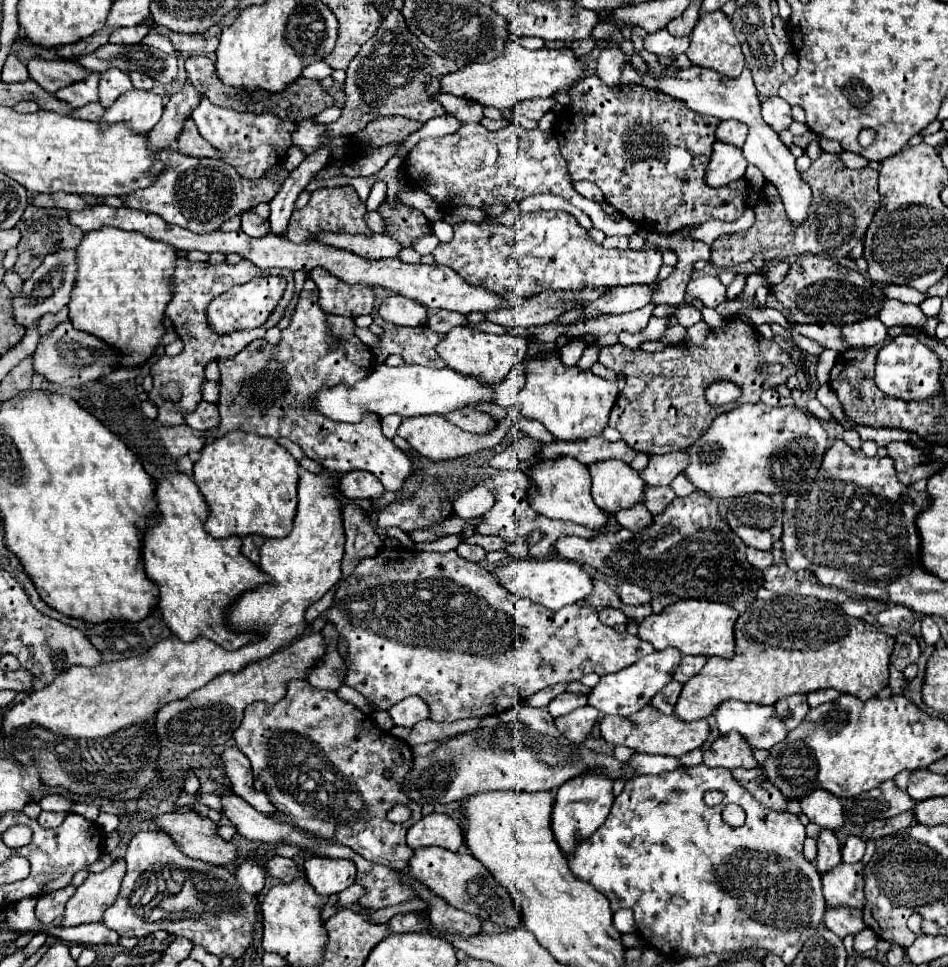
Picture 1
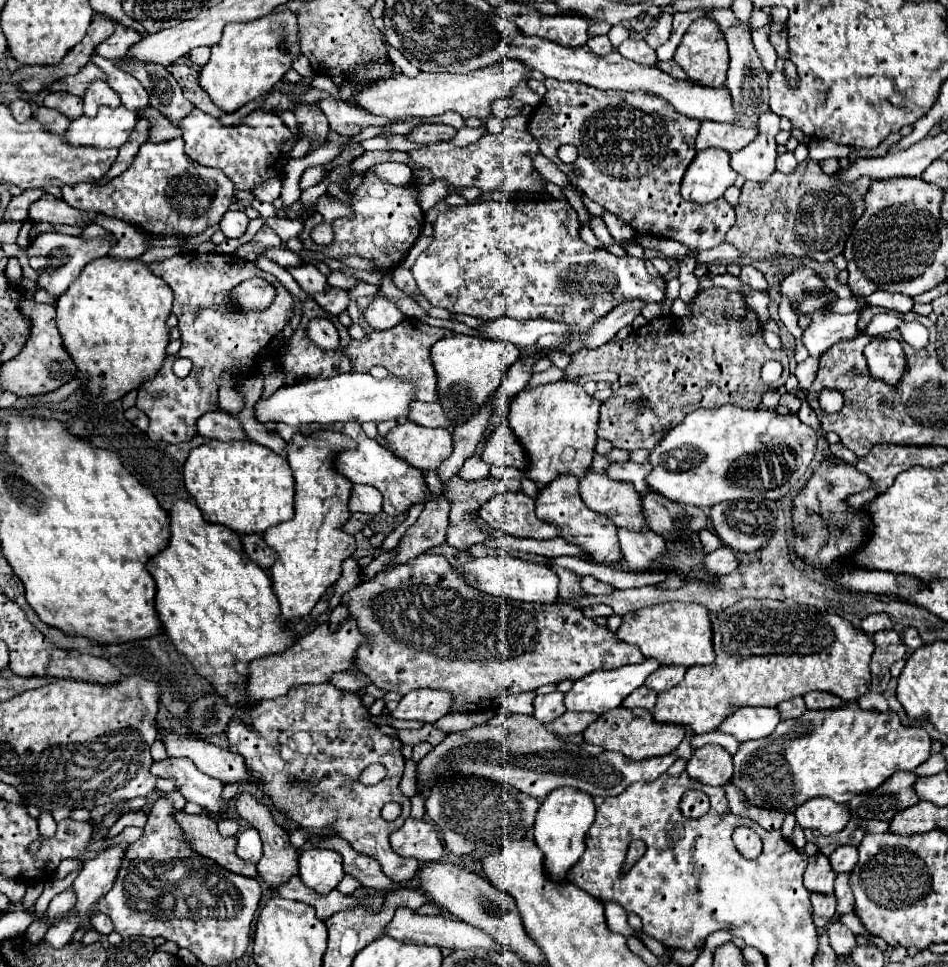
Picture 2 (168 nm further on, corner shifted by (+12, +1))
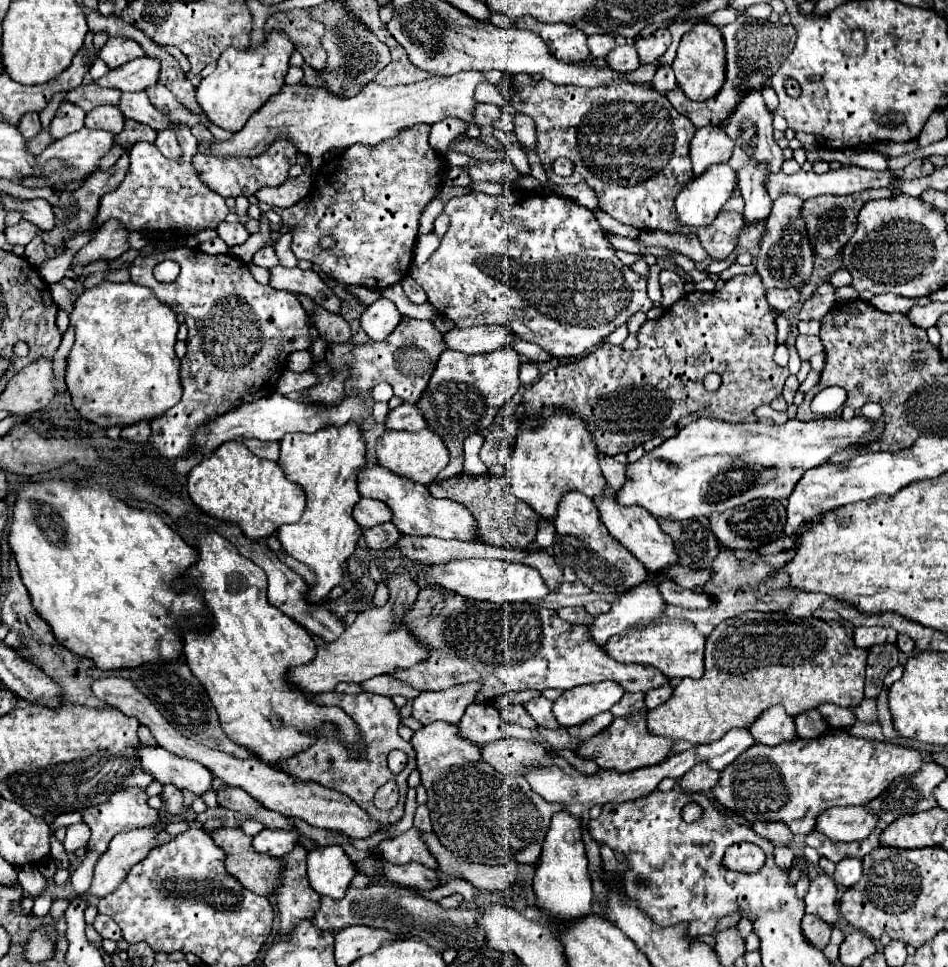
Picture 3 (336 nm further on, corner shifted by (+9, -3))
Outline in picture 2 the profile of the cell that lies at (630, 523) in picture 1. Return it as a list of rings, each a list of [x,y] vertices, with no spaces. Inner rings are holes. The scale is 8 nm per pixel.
[[[617,527],[617,537],[627,567],[631,571],[649,569],[663,553],[663,537],[649,527],[639,531]]]

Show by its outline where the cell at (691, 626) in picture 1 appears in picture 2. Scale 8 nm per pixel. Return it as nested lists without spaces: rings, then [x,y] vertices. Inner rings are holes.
[[[661,603],[645,607],[623,617],[623,625],[617,631],[617,637],[625,643],[637,645],[645,657],[657,659],[661,665],[685,665],[695,663],[709,665],[715,661],[713,651],[713,629],[709,609],[699,603]]]

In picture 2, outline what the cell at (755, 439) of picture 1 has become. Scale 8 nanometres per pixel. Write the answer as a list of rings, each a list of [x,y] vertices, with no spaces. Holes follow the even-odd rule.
[[[729,405],[717,409],[697,409],[689,413],[677,427],[673,427],[663,437],[661,445],[649,455],[649,461],[653,463],[653,473],[649,475],[649,489],[661,493],[669,501],[695,507],[713,507],[721,501],[755,497],[781,499],[803,477],[815,457],[815,449],[817,433],[793,413],[783,415],[775,409],[765,407],[741,409]]]

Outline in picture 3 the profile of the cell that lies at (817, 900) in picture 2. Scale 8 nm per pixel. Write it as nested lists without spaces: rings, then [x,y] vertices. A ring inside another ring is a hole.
[[[810,915],[802,917],[802,933],[804,933],[804,939],[812,947],[824,949],[830,941],[830,931],[832,931],[832,927],[824,925],[818,917],[810,917]]]

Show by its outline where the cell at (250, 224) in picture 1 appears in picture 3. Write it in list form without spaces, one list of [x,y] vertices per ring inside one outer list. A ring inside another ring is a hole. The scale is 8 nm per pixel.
[[[222,221],[222,223],[218,225],[216,233],[218,233],[218,237],[220,237],[228,247],[232,247],[232,245],[240,245],[240,243],[244,243],[244,241],[248,239],[248,231],[246,231],[246,227],[244,227],[242,223],[238,223],[238,221],[234,221],[234,223],[226,223],[226,221]]]

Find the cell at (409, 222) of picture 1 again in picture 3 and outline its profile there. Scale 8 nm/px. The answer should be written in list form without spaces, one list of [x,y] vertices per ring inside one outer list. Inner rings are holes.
[[[416,125],[372,149],[350,147],[318,167],[310,199],[286,209],[272,207],[292,229],[294,255],[320,265],[340,285],[386,289],[400,283],[412,263],[420,215],[446,175],[446,159],[428,145],[428,135],[428,125]],[[324,235],[336,241],[332,249],[320,247]]]

